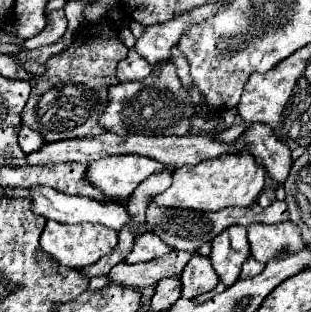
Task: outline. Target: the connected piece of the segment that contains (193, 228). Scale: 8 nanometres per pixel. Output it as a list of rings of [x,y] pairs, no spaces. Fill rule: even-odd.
[[[152,201],[146,211],[146,223],[152,223],[152,233],[158,235],[164,243],[168,243],[176,251],[196,251],[202,243],[208,243],[212,237],[220,235],[224,229],[232,225],[242,225],[242,227],[248,227],[252,223],[272,225],[272,223],[282,223],[286,219],[288,219],[288,211],[284,201],[276,201],[266,209],[254,203],[252,207],[226,207],[224,211],[216,211],[216,213],[192,211],[192,209],[168,209],[168,207],[164,209]]]

